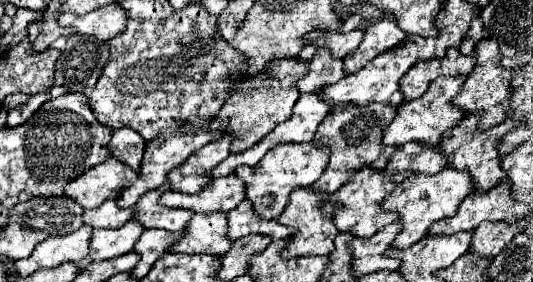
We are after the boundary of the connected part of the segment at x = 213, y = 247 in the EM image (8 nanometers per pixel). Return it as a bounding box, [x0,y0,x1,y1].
[169,213,231,255]

